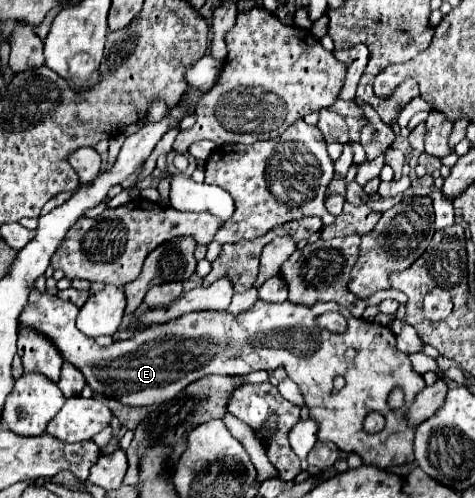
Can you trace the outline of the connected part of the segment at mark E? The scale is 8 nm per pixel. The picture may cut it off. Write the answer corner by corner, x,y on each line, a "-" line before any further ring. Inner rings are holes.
31,287
27,305
19,319
19,331
21,327
33,327
33,331
41,331
51,343
55,343
65,363
75,365
83,373
85,383
91,387
93,395
113,397
129,407
147,407
147,405
165,403
173,399
173,395
183,391
189,383
205,375
247,375
259,369
275,371
277,367
283,367
289,379
293,379
297,387
301,389
305,397
305,405
309,407
309,417
319,425
319,431
317,431
319,441
333,441
343,453
357,453
365,465
375,465
379,469
385,469
391,465
405,465
407,461
413,463
413,429
405,423
401,409
389,407
387,397
393,391
393,387
403,387
405,407
409,407
417,391
425,387
425,381
421,375
417,375
411,369
409,357
397,351
395,335
389,331
389,327
379,325
375,321
355,319
345,307
337,303
315,303
313,307
305,307
305,305
297,305
289,301
267,303
259,299
251,309
241,311
239,315
231,315
229,311
189,313
163,325
151,325
143,331
137,331
131,339
111,343
109,347
99,347
95,339
83,335
75,327
77,313
79,309
73,303
61,301
55,295
47,295
-
327,311
339,311
341,315
347,317
345,333
331,333
327,329
321,331
317,327
313,329
313,317
319,317
-
347,349
355,349
357,355
353,359
345,359
-
337,375
341,375
347,381
341,391
333,391
333,379
-
371,411
379,411
385,417
385,429
375,435
369,435
363,431
363,419

